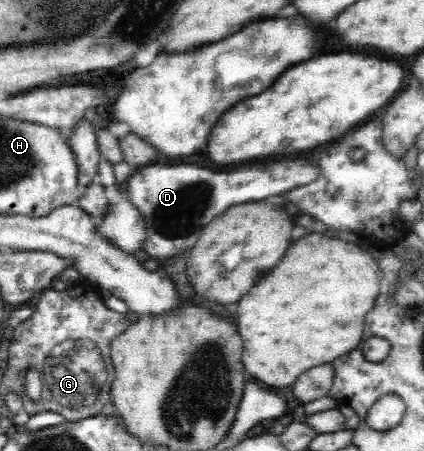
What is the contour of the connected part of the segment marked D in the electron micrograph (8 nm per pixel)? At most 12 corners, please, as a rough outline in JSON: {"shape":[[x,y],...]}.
{"shape":[[314,160],[138,168],[142,248],[187,253],[223,210],[314,182]]}

